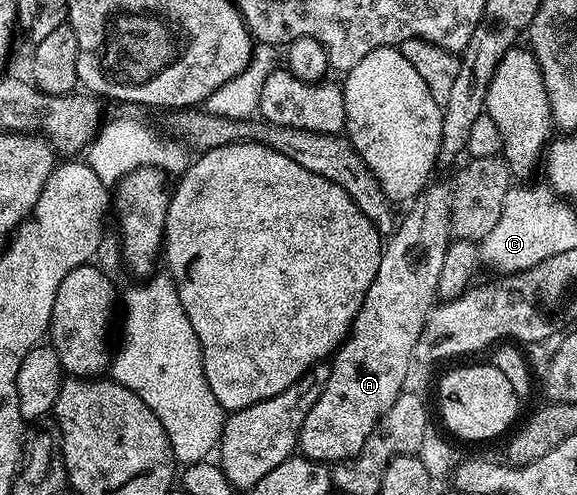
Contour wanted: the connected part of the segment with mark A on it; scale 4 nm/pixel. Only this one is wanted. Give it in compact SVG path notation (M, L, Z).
M436 182L428 185L414 199L411 206L413 210L406 216L401 228L403 235L399 240L391 238L384 243L379 270L374 272L373 282L365 290L365 297L357 317L353 319L349 335L332 357L333 369L325 380L325 389L318 394L314 404L308 405L305 420L301 423L299 452L308 460L340 462L358 456L361 451L357 449L357 444L365 444L368 438L365 432L373 432L369 424L376 427L381 419L377 412L381 413L385 404L391 404L389 400L395 402L404 391L404 380L414 363L416 342L437 298L438 275L441 274L444 256L451 242L449 226L451 228L453 224L452 193L450 187L448 189Z

